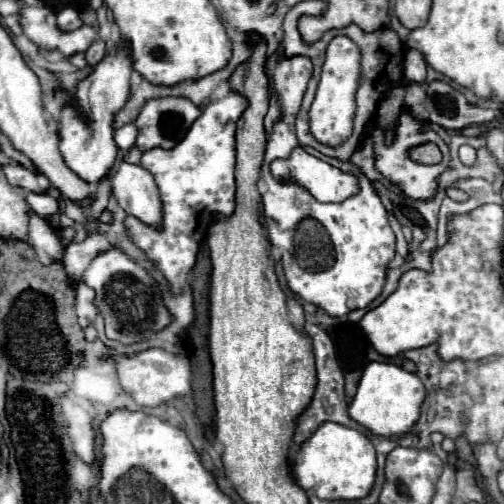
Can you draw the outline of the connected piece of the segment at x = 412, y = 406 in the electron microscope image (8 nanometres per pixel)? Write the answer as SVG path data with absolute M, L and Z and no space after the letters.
M371 362L359 380L357 394L349 406L349 416L375 436L401 438L407 436L415 426L415 422L419 420L419 408L423 398L425 398L425 386L415 374L395 364Z

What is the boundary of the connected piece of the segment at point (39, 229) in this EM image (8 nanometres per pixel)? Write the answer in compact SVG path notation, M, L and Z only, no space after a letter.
M33 210L27 212L29 224L27 224L27 238L41 260L41 264L51 264L53 260L61 260L65 248L59 242L59 232L51 228L47 220L41 220Z

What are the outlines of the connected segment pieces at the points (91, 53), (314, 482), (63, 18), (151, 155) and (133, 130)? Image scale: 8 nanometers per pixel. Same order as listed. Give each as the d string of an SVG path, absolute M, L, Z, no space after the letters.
M95 40L95 42L89 46L89 50L85 52L85 58L87 58L89 66L93 66L93 64L99 64L99 62L105 58L105 54L107 54L105 42L103 42L103 40Z
M325 422L295 456L295 478L301 488L323 500L361 500L371 494L377 476L377 456L369 438L353 428Z
M67 8L67 14L57 14L57 24L63 30L77 30L83 26L83 20L75 8Z
M229 92L223 100L217 100L205 108L177 148L153 148L141 158L141 166L153 174L159 188L163 218L161 224L153 228L149 224L141 224L141 220L135 216L127 216L125 228L133 244L141 248L151 264L157 266L157 270L165 276L173 296L179 296L189 282L189 274L197 260L199 242L203 238L201 234L205 234L203 228L209 228L213 216L231 216L234 212L235 124L245 108L247 100L237 92Z
M133 122L117 128L117 132L115 132L115 142L117 142L117 146L119 146L121 150L131 148L131 146L135 144L135 140L137 140L137 126L135 126Z

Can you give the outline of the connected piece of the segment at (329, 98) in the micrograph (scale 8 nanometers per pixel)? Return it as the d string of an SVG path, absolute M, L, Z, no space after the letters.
M345 36L333 38L327 48L327 60L323 64L321 82L319 82L315 100L309 110L311 132L319 142L323 142L327 146L339 146L341 142L345 142L349 138L349 134L353 130L355 90L357 90L357 82L359 82L359 58L361 58L361 54L359 54L357 46Z

